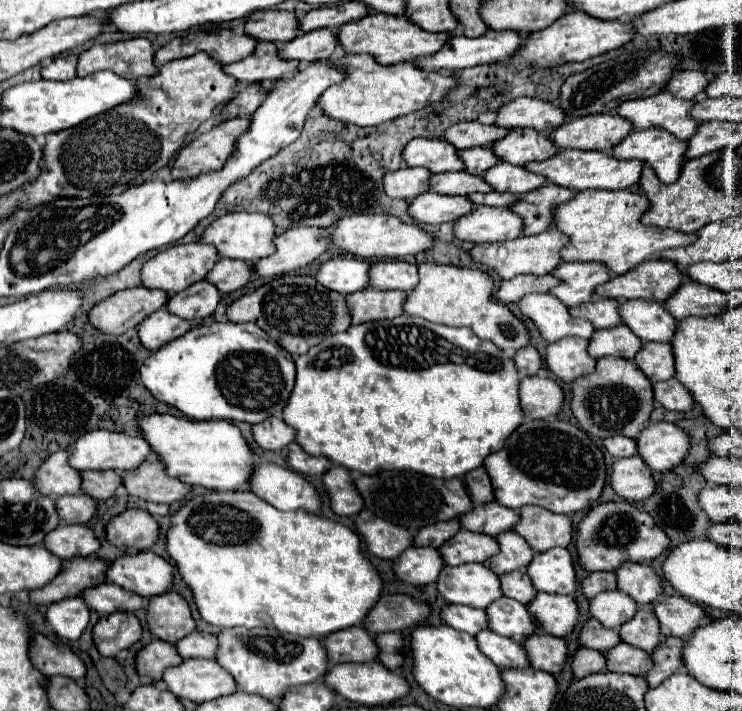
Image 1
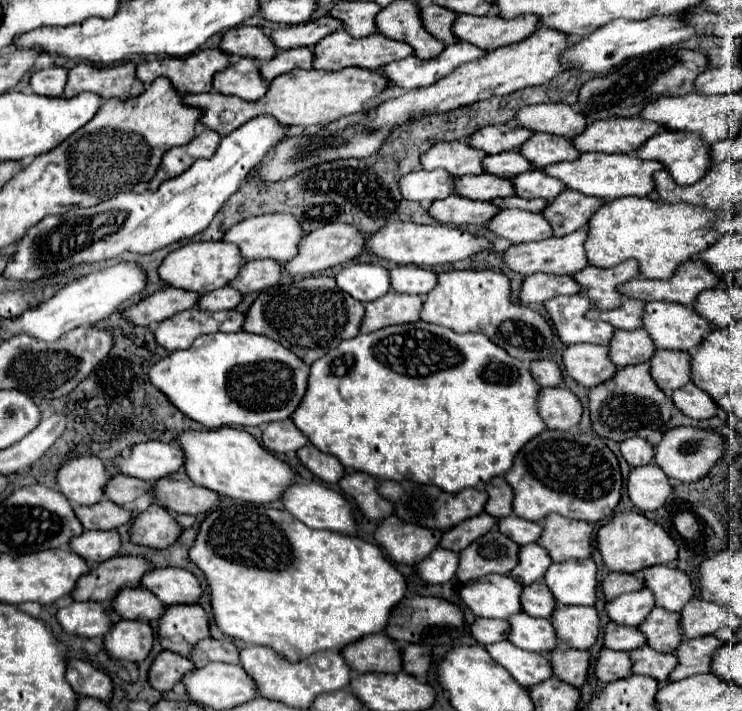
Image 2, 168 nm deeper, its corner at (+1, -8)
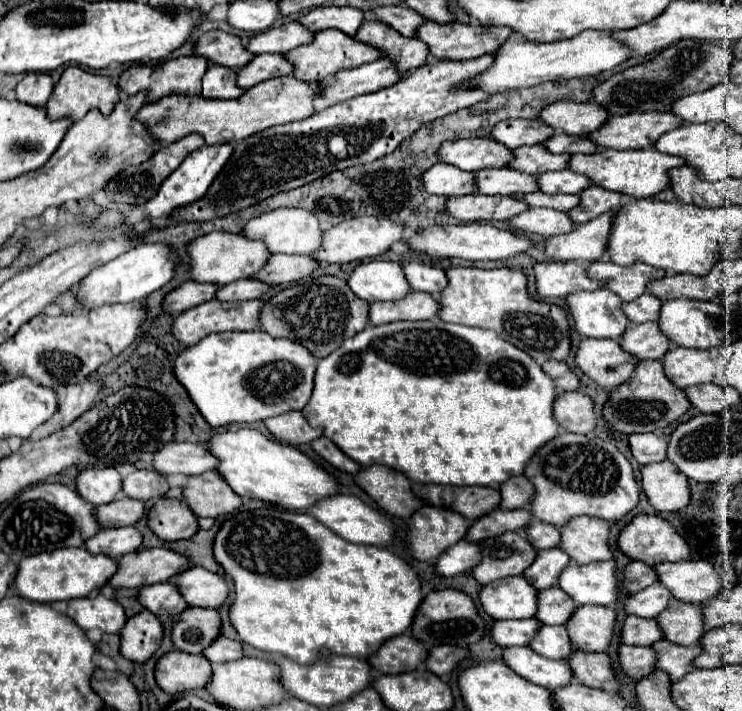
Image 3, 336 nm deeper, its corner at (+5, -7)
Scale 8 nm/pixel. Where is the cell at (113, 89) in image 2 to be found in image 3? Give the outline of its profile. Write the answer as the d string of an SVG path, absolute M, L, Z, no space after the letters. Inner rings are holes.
M68 67L60 81L54 85L54 91L46 103L46 113L50 119L68 117L72 121L82 119L90 109L98 109L102 115L110 115L114 105L118 103L118 87L110 81L110 77L88 73L80 67Z

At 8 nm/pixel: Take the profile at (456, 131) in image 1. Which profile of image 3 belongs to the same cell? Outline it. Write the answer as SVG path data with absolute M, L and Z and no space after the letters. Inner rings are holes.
M508 119L508 121L500 121L492 129L492 137L500 143L504 141L504 145L508 145L508 149L544 143L554 133L556 131L550 125L544 125L538 119Z

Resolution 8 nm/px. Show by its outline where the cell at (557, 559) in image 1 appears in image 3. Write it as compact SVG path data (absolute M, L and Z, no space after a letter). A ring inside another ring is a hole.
M616 561L590 565L570 563L560 575L560 587L576 605L614 605L620 591Z

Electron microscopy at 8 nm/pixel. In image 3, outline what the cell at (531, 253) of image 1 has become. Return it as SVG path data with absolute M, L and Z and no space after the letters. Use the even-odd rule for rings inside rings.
M608 211L586 225L576 227L576 231L556 235L548 239L546 253L554 261L598 261L608 249L608 235L612 227L612 217L616 211Z

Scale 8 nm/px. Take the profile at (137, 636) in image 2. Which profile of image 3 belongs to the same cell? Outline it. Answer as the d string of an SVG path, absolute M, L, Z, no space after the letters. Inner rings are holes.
M142 609L140 613L128 619L120 635L122 635L120 643L122 655L134 663L146 663L160 647L164 629L156 615L152 615L148 609Z

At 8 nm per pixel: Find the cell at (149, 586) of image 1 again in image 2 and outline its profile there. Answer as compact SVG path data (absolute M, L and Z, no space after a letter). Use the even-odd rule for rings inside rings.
M154 568L142 576L140 586L156 594L166 606L194 604L200 596L200 584L196 576L182 568Z

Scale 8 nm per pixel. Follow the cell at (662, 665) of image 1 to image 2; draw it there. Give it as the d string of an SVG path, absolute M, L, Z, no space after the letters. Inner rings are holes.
M714 636L682 640L674 652L678 658L678 664L672 670L668 682L676 682L676 680L682 680L682 678L688 678L694 674L710 672L710 656L720 646L722 646L722 640L718 640Z

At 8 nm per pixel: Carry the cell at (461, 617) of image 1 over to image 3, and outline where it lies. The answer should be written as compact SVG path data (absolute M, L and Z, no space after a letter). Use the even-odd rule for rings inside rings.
M518 619L518 621L496 621L490 635L492 639L502 647L512 645L530 645L530 641L536 637L542 623L538 619Z

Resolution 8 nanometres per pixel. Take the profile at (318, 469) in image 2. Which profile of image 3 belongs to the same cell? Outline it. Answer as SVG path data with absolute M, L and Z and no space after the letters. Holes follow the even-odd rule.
M320 437L320 439L312 441L312 449L314 449L320 457L324 457L330 465L338 467L340 471L346 471L346 473L356 475L356 473L362 469L360 463L356 463L354 459L350 459L348 455L344 455L328 437Z

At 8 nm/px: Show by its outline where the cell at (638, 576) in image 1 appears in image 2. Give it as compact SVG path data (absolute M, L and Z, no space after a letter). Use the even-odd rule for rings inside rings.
M650 566L642 572L644 586L654 594L656 606L668 612L680 612L680 608L692 598L694 586L690 578L674 568L666 566Z

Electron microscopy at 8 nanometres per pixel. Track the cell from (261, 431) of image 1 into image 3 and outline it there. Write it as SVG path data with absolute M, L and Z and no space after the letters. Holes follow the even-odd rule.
M288 411L284 415L278 415L278 417L272 417L272 419L266 419L264 421L268 431L282 443L288 443L288 445L304 445L304 443L310 443L314 439L318 439L324 431L322 429L314 429L308 425L306 417L300 413L300 411Z

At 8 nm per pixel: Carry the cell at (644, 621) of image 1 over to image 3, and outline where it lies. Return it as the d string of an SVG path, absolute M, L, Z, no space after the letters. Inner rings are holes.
M672 599L672 603L658 615L658 623L668 641L678 645L696 645L704 635L702 603Z

